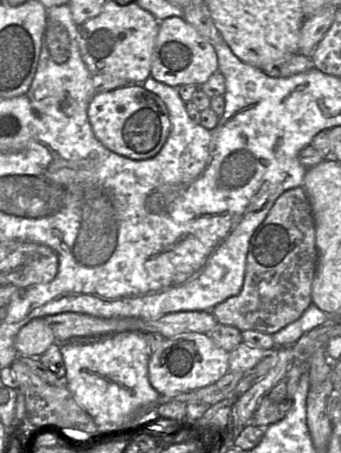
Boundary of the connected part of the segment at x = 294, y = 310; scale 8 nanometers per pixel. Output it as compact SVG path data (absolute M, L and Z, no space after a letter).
M303 187L284 192L274 203L265 220L254 232L247 254L244 284L241 292L211 309L217 322L238 330L274 334L296 321L312 304L312 283L317 269L315 221Z

